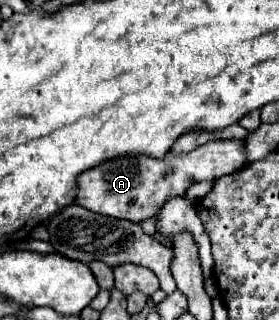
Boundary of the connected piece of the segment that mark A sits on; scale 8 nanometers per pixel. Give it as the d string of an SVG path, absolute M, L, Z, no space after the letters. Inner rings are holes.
M209 140L207 144L195 148L189 154L179 156L167 154L161 160L143 154L121 156L101 166L95 166L79 176L79 194L75 198L75 204L103 216L131 220L139 224L155 216L165 198L183 196L193 182L215 180L219 176L237 172L245 164L247 164L245 140Z

